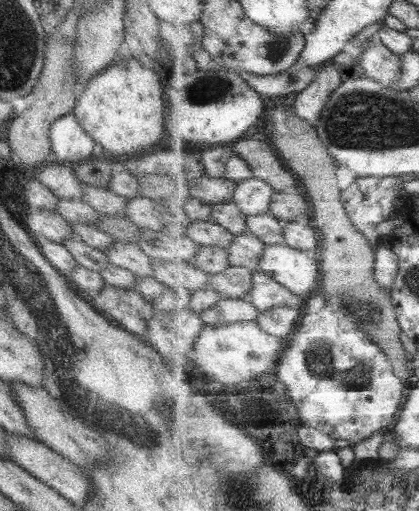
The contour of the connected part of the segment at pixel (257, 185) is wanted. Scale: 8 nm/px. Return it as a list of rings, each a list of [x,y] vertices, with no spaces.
[[[253,177],[241,181],[231,202],[239,204],[248,215],[272,214],[276,189],[268,181]]]

